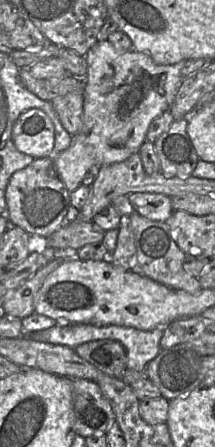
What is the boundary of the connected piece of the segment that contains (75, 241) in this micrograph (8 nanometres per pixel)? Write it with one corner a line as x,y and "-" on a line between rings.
67,222
46,237
47,245
53,249
73,248
78,250
84,245
102,242
105,230
94,222

